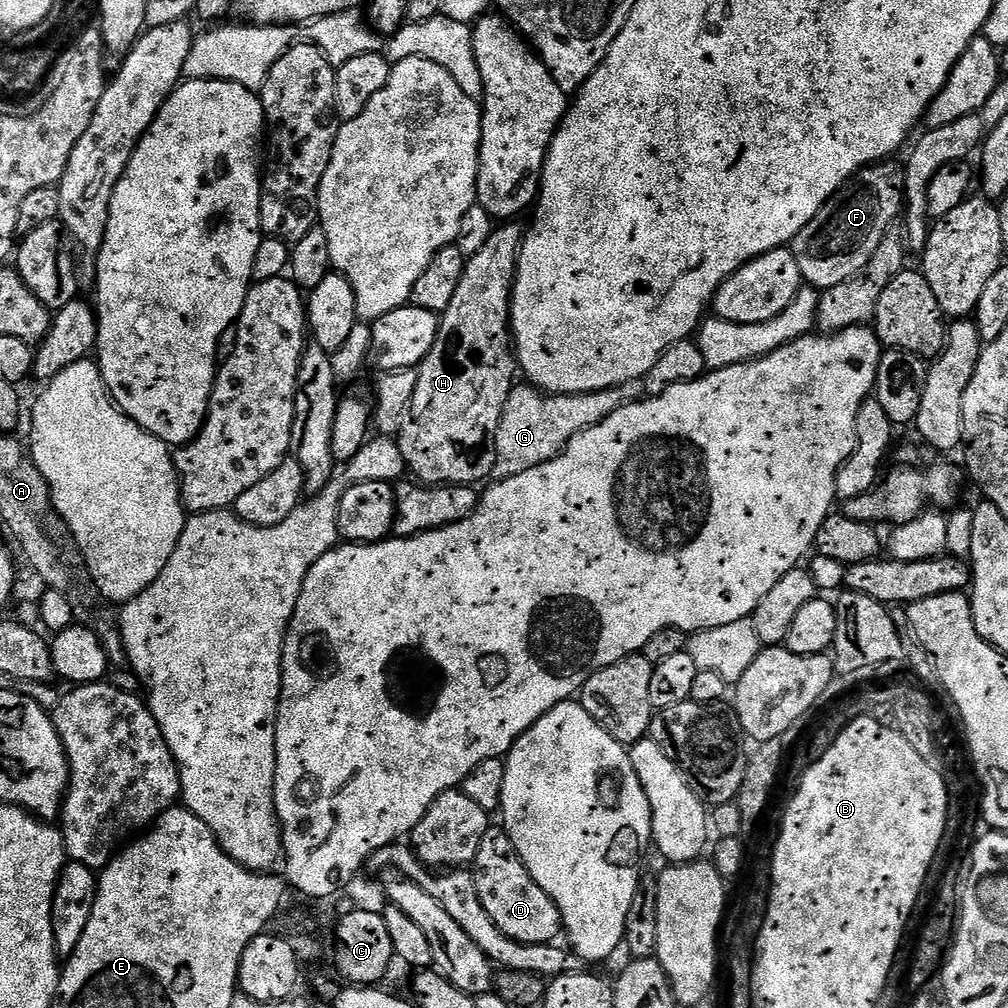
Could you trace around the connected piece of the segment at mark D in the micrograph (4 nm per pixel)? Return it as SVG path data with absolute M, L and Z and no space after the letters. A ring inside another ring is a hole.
M488 827L478 846L478 854L471 862L470 871L490 922L494 922L506 938L514 938L514 942L523 944L546 944L555 941L556 935L561 935L558 906L554 906L550 894L546 894L546 890L530 878L530 870L526 870L518 850L514 850L514 842L510 842L503 827Z

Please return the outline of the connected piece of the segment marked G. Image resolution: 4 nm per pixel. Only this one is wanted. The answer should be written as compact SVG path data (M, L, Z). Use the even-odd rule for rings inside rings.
M630 380L617 385L616 388L576 393L573 396L557 396L541 392L540 389L531 386L523 387L513 387L512 393L506 398L506 406L502 410L502 422L498 426L496 435L496 465L492 471L492 476L496 480L505 480L514 474L522 474L522 470L530 470L542 462L553 460L559 452L564 450L564 447L570 442L570 438L577 436L582 429L602 422L602 418L614 414L614 410L627 404L633 404L634 401L645 395L643 380Z

